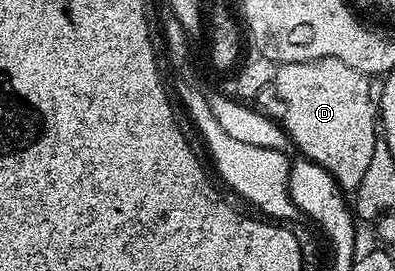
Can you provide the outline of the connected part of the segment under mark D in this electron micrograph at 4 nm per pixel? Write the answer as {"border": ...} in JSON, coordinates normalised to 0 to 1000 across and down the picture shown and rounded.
{"border":[[[846,210],[805,225],[704,236],[701,347],[716,391],[716,472],[732,517],[765,583],[813,609],[853,668],[871,705],[899,705],[919,668],[919,642],[949,572],[949,528],[959,517],[959,446],[949,428],[949,354],[934,332],[937,288],[899,247]]]}

